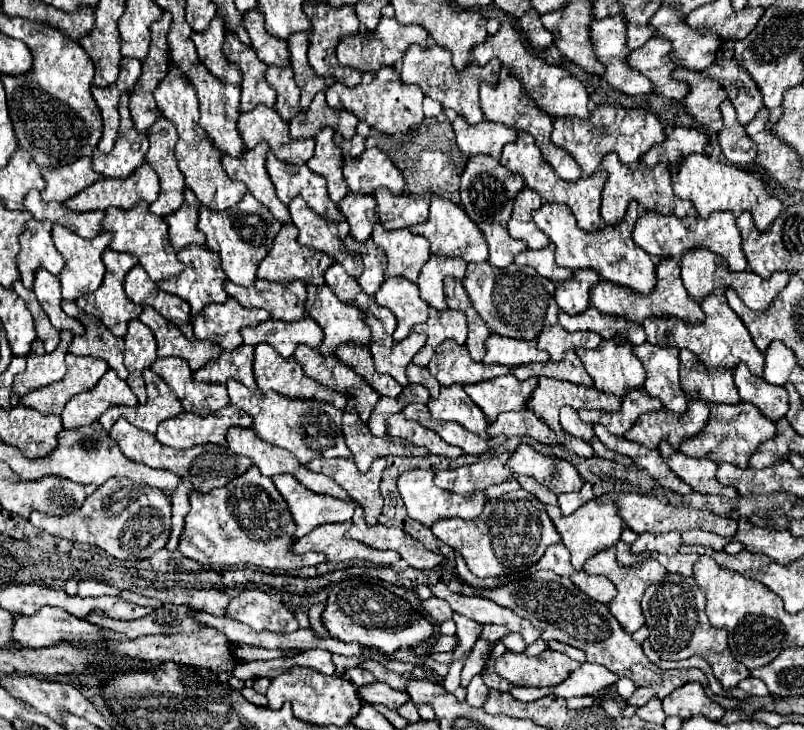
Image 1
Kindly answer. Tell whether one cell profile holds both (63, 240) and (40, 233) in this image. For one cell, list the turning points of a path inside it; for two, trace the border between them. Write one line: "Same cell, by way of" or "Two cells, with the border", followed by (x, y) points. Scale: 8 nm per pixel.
Two cells, with the border (53, 225), (51, 235), (54, 246), (65, 260), (64, 269), (57, 276)

